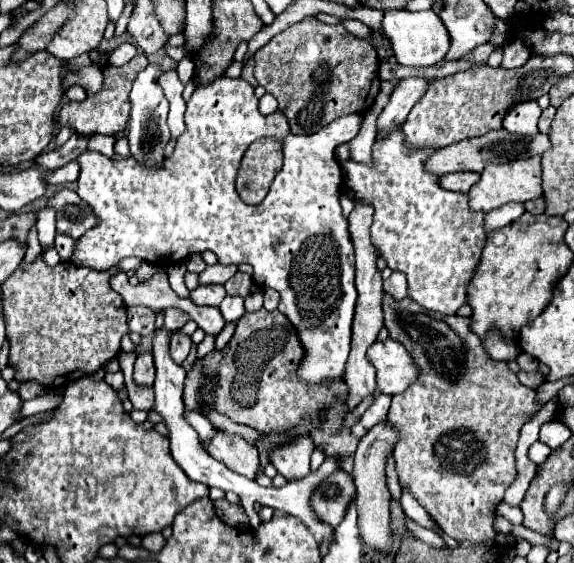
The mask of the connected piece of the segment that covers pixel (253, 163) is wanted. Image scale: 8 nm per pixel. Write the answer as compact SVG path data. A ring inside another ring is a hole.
M268 139L254 141L242 159L242 167L236 179L236 189L242 201L260 203L266 197L270 183L274 181L280 167L282 167L280 143Z

